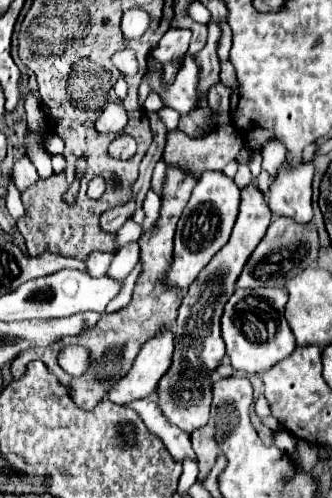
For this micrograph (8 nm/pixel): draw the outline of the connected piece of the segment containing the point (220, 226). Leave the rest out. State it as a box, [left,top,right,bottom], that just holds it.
[167,171,239,289]

